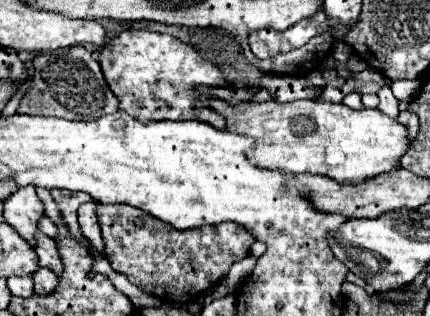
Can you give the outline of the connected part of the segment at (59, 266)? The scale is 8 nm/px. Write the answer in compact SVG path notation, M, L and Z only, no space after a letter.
M43 232L37 234L37 248L35 248L37 256L39 256L39 264L53 270L57 276L61 276L63 272L63 262L57 250L57 242L51 240L49 236L45 236Z

